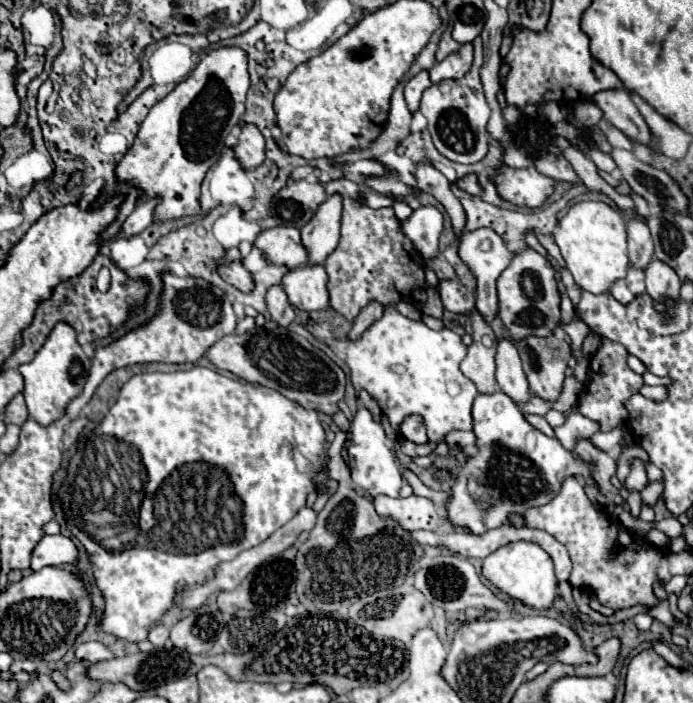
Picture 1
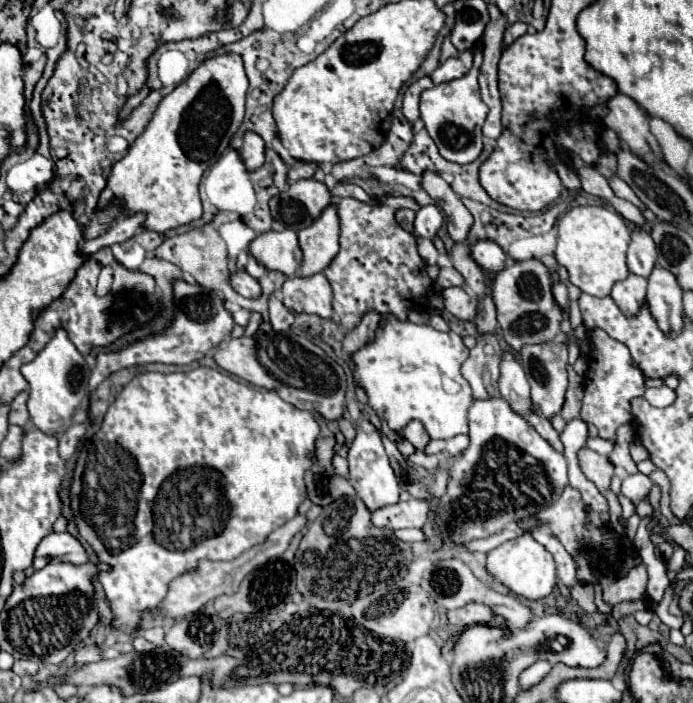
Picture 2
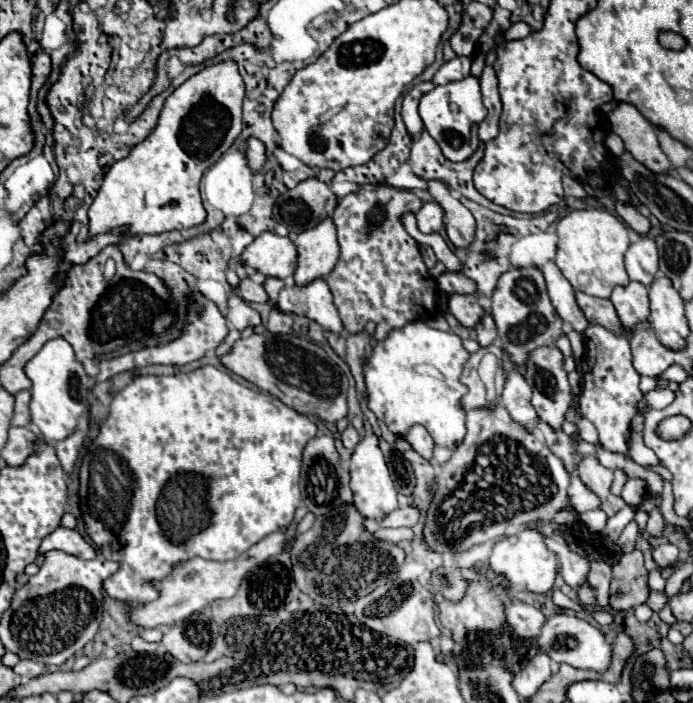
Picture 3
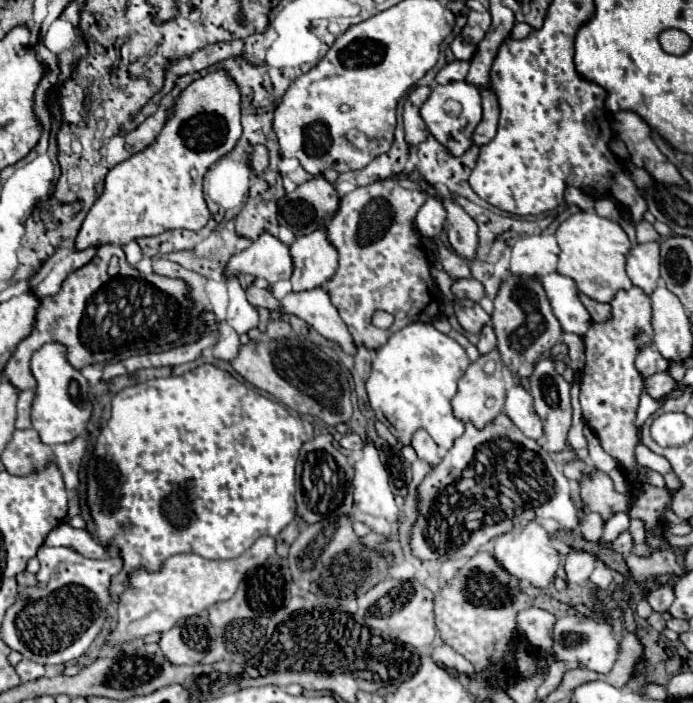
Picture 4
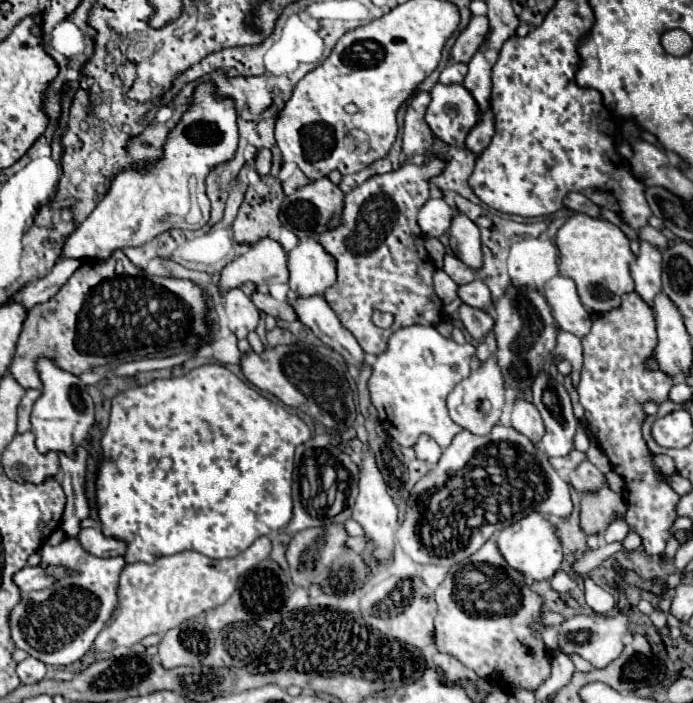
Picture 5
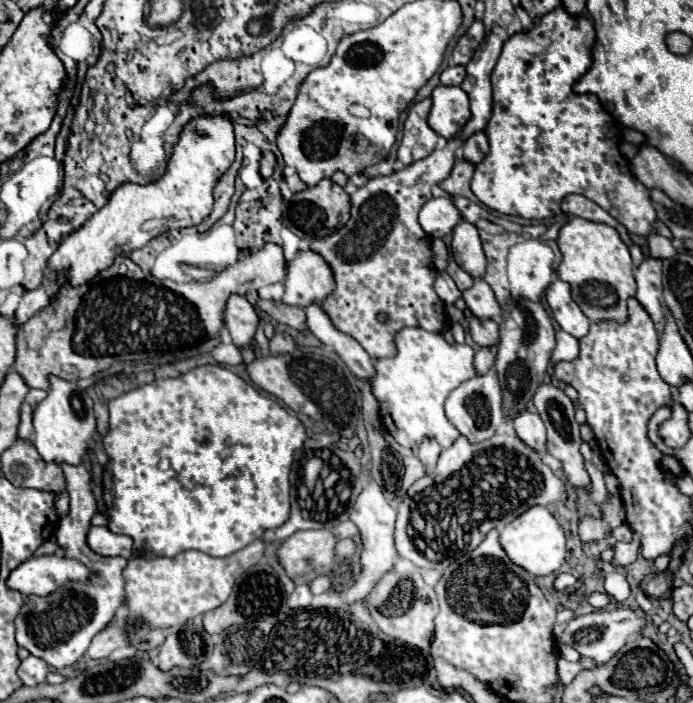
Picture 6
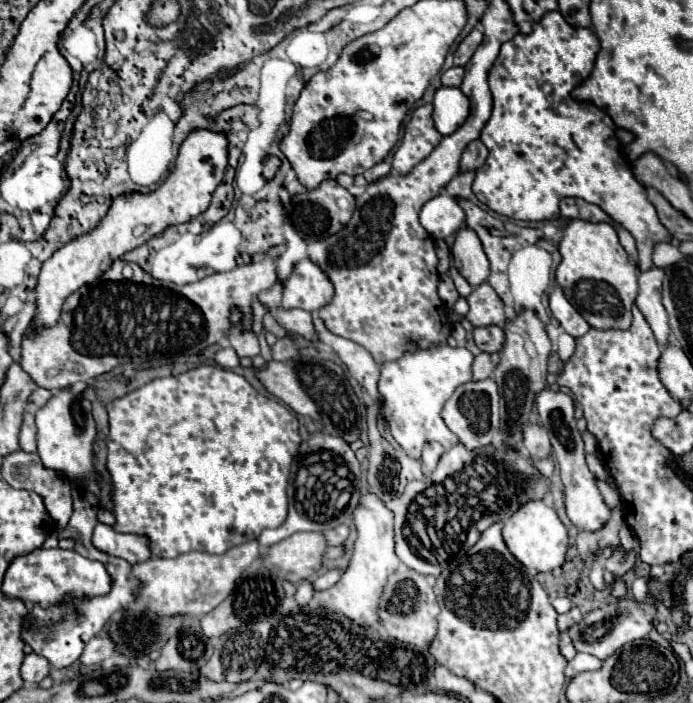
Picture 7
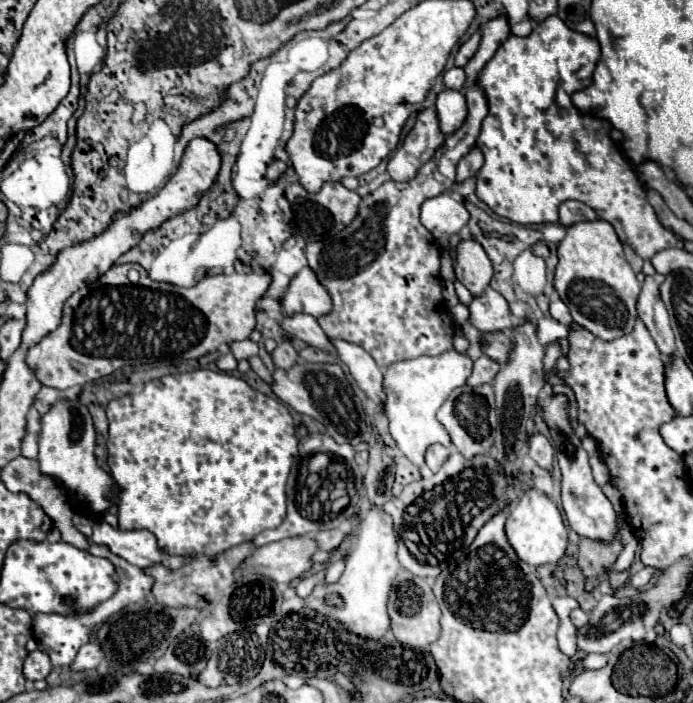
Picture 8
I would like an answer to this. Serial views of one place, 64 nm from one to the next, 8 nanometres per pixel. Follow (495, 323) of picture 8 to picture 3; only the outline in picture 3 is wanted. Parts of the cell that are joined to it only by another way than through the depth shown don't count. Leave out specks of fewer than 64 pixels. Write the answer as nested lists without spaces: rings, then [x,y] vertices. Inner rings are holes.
[[[444,272],[438,276],[438,286],[448,294],[476,294],[476,282],[460,272]]]

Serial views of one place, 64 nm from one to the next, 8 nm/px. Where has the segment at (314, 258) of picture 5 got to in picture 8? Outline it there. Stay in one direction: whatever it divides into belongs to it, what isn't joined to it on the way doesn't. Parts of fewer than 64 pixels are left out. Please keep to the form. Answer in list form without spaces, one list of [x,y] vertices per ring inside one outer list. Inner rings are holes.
[[[304,268],[290,282],[290,288],[282,298],[282,308],[286,316],[294,316],[302,312],[320,318],[324,314],[330,314],[332,300],[326,288],[316,280],[316,276],[312,276],[312,270]]]

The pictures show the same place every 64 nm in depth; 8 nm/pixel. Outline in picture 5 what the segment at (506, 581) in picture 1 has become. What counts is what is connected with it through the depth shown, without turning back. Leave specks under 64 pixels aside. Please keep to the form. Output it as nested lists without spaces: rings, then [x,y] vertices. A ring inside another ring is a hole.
[[[538,510],[530,512],[522,520],[510,524],[508,528],[504,528],[496,536],[496,544],[502,552],[502,556],[508,560],[508,564],[512,568],[516,568],[518,572],[524,572],[524,576],[528,576],[532,580],[548,580],[560,570],[560,564],[562,564],[560,538],[554,530],[554,526],[550,524],[550,520]]]

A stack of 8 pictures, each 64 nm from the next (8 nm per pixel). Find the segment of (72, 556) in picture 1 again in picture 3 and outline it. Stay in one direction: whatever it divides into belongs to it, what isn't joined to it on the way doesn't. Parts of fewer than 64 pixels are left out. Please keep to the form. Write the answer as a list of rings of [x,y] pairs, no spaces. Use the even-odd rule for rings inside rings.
[[[58,526],[52,534],[48,534],[42,544],[40,544],[40,552],[38,552],[38,558],[36,558],[36,564],[40,566],[40,560],[44,560],[44,552],[48,550],[64,550],[68,554],[74,554],[74,556],[80,556],[84,560],[90,560],[90,558],[96,558],[98,552],[94,546],[90,546],[84,536],[76,530],[70,530],[70,528],[64,528],[64,526]]]

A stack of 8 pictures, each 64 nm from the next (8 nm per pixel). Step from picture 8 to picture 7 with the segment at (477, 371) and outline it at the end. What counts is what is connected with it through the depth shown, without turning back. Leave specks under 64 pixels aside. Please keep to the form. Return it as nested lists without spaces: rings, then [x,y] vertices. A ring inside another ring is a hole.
[[[480,354],[480,356],[476,356],[474,358],[474,364],[472,364],[472,372],[474,372],[474,382],[478,382],[478,380],[486,380],[486,378],[490,378],[492,376],[492,372],[494,372],[494,368],[498,366],[498,362],[500,362],[500,354],[496,354],[496,356],[492,356],[492,354]]]

